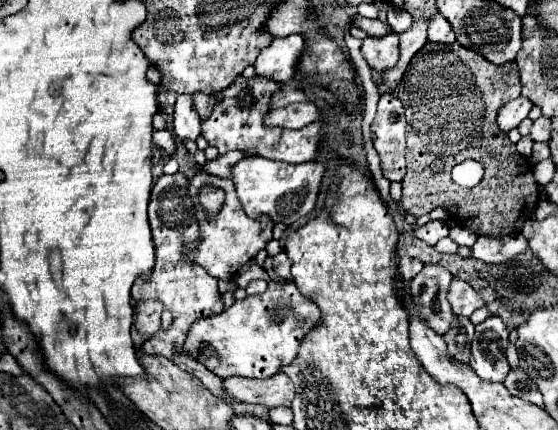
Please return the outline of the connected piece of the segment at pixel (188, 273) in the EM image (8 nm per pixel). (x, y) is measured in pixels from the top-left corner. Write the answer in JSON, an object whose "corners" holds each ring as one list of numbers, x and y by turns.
{"corners":[[178,170,172,176,160,176,152,188,148,216,156,244,156,264,148,278,136,278,132,286,132,296,134,300,160,300,166,306,166,310,174,314,174,324,170,326,170,330,160,330,148,342,142,344,142,350,146,354,162,354,172,358,172,348,184,354,182,346,192,326,192,320,208,318,212,314,222,312,222,298,216,288,218,280,188,256,188,252,194,250,200,240,196,208,188,194,190,178,192,176,188,176,184,170]]}

